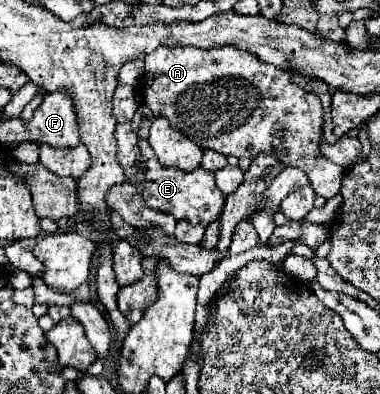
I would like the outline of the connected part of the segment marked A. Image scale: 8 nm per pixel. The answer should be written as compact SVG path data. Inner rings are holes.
M159 47L145 59L145 73L139 83L141 101L151 109L153 117L165 117L173 129L195 141L201 149L213 149L223 155L255 159L259 153L275 155L283 167L301 169L317 195L331 199L341 189L343 167L327 161L321 153L321 125L323 109L315 93L307 93L291 81L291 73L281 67L255 61L251 53L239 53L239 49L167 49ZM279 131L289 133L289 149L283 149Z

